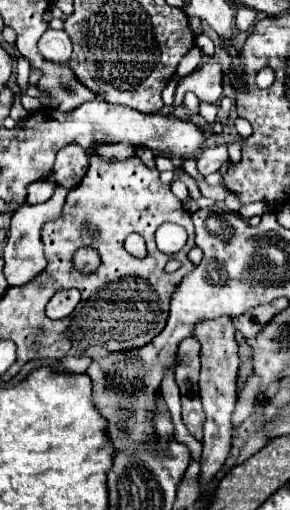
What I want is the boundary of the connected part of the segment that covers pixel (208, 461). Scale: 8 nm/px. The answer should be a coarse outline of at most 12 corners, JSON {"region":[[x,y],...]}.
{"region":[[230,317],[196,325],[204,489],[230,453],[238,343]]}

